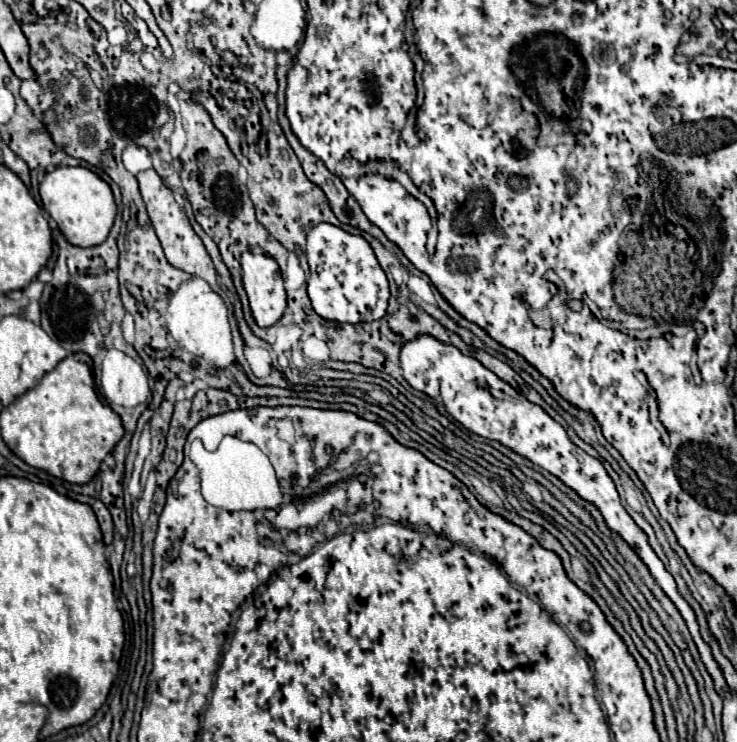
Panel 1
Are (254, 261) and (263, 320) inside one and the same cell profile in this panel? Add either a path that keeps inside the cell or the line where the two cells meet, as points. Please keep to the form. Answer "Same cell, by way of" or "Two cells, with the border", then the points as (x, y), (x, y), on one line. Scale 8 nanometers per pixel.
Same cell, by way of (258, 304)

